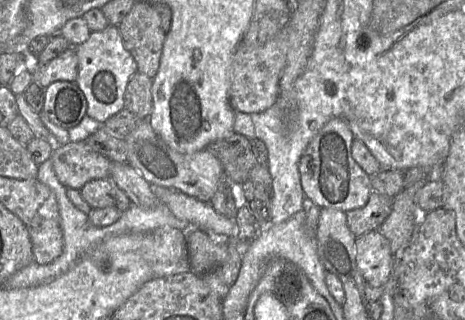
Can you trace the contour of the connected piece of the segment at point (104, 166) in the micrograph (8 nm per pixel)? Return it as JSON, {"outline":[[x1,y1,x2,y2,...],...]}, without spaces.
{"outline":[[84,141,56,145,51,159,58,180,66,188,81,190,93,179,110,177,111,160]]}

